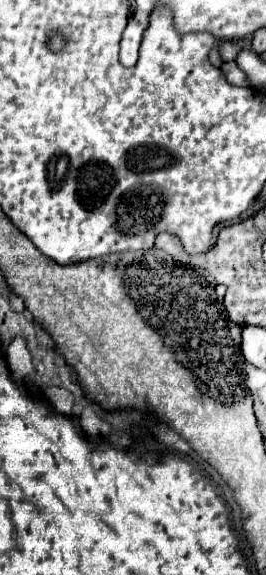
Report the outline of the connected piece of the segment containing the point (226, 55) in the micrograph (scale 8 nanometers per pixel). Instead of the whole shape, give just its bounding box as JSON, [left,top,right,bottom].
[219,41,241,61]

